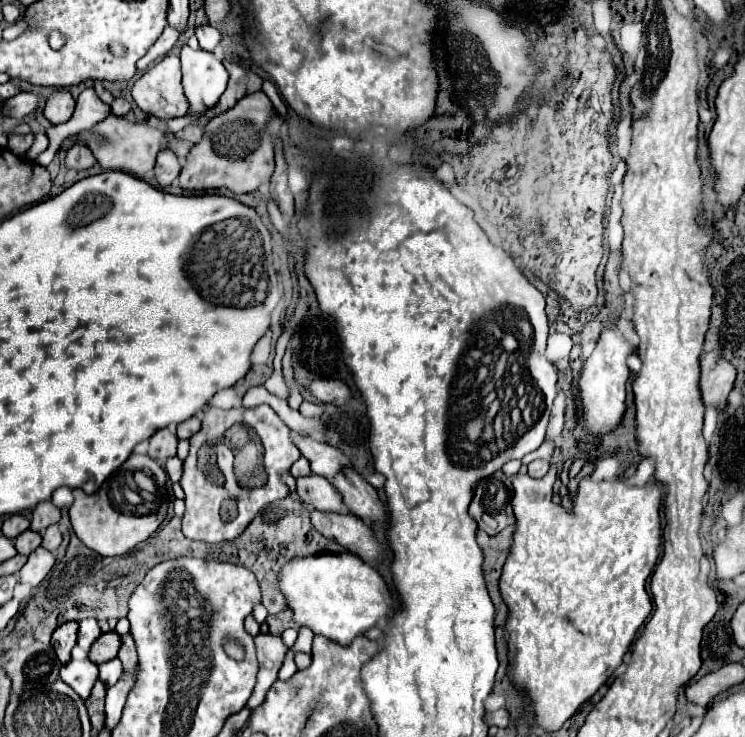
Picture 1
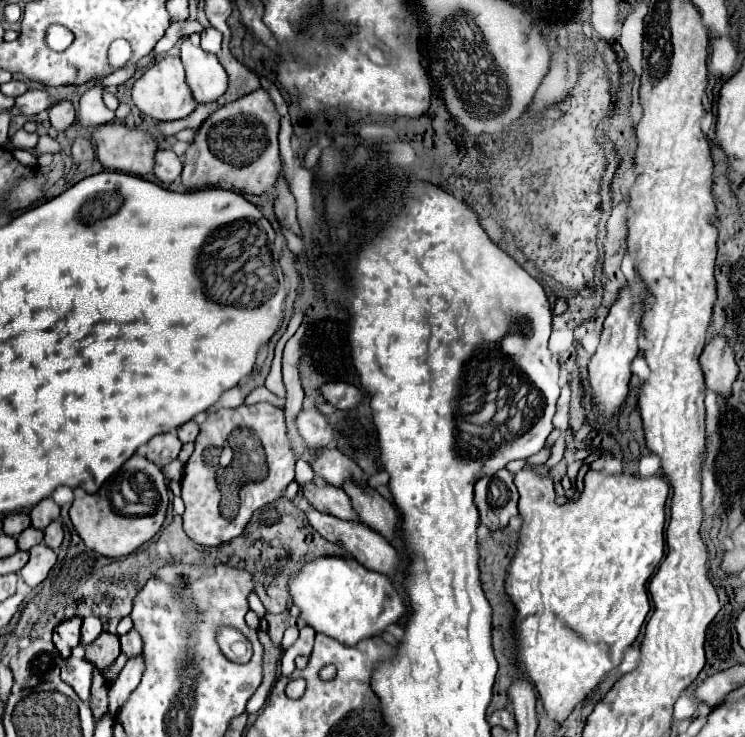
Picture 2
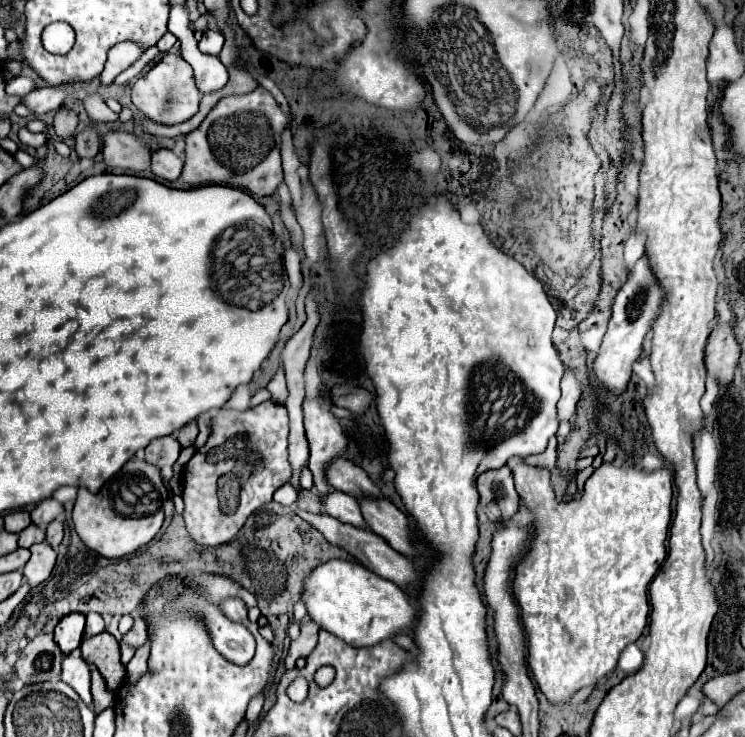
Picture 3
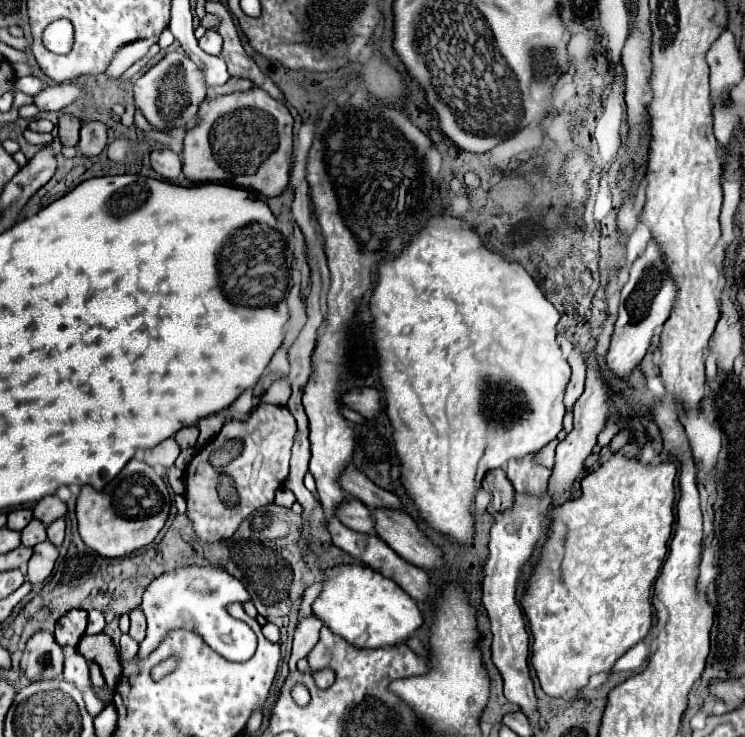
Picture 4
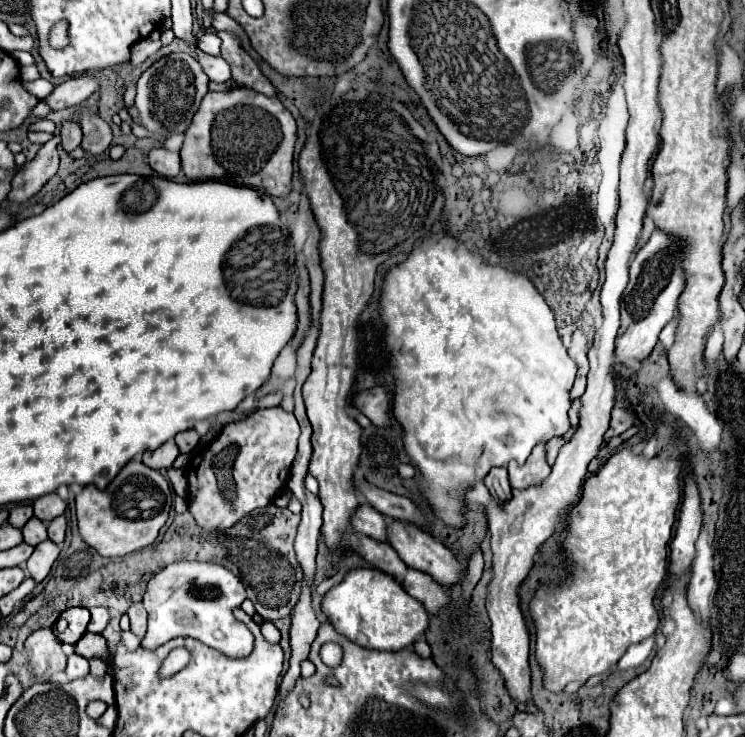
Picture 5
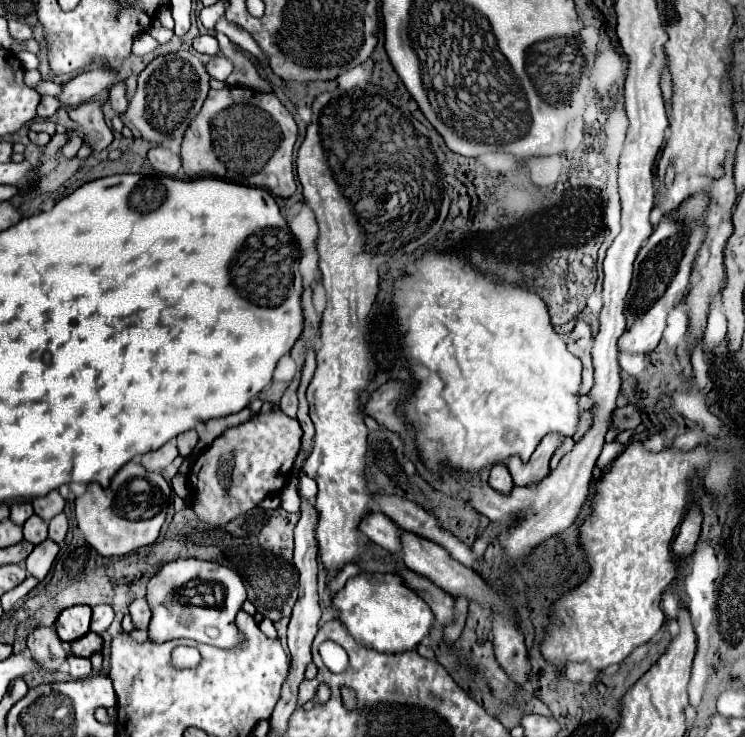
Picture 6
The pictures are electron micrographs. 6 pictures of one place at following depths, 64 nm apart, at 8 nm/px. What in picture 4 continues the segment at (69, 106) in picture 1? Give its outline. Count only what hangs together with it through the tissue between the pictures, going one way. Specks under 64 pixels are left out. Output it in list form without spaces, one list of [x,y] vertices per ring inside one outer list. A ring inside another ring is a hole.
[[[62,114],[58,120],[58,138],[64,146],[76,146],[80,138],[80,120],[72,114]]]

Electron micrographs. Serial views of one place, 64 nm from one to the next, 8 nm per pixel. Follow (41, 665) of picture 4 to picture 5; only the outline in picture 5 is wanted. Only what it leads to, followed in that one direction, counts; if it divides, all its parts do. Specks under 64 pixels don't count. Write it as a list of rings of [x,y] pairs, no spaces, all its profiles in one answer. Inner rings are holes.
[[[50,628],[32,632],[24,648],[28,652],[28,664],[32,666],[32,674],[40,680],[50,680],[52,674],[58,674],[66,668],[66,656]]]

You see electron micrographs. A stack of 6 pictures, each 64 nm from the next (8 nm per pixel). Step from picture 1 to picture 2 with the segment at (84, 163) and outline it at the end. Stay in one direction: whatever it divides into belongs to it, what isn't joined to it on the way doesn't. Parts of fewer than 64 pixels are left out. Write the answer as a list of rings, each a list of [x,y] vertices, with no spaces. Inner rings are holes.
[[[76,138],[72,144],[72,162],[82,164],[82,162],[94,162],[94,144],[90,138]]]

